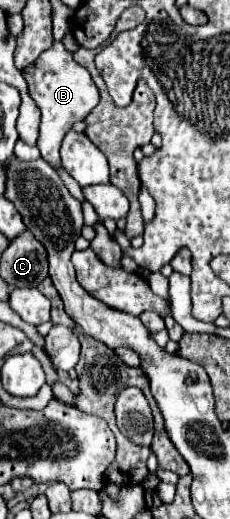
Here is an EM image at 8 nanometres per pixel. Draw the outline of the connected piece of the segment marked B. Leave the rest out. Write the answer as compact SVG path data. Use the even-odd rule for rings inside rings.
M55 41L51 49L43 51L41 57L23 71L25 81L29 85L29 95L41 109L41 129L39 129L39 141L37 147L41 151L41 157L51 163L53 167L59 165L59 147L67 131L71 131L73 123L83 121L85 115L97 105L99 91L85 67L81 67L73 55L63 47L61 41Z

